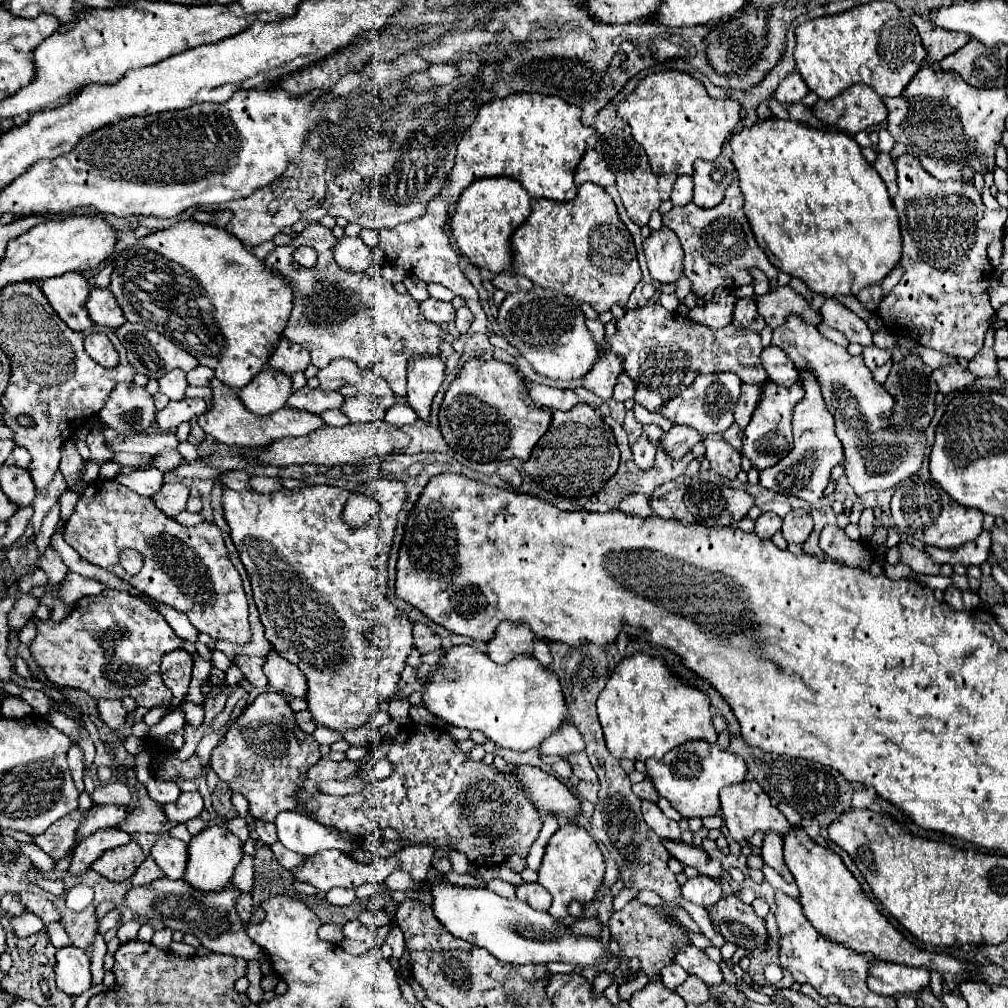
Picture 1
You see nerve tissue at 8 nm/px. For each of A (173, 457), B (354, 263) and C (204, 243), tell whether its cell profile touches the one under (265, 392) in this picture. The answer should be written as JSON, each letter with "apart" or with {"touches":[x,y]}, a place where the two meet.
{"A":"apart","B":"apart","C":{"touches":[252,379]}}

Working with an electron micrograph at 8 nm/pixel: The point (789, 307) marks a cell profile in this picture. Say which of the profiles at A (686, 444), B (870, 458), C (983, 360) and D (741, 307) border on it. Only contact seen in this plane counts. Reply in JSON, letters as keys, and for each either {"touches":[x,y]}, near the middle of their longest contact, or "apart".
{"A":"apart","B":{"touches":[797,318]},"C":"apart","D":{"touches":[758,311]}}

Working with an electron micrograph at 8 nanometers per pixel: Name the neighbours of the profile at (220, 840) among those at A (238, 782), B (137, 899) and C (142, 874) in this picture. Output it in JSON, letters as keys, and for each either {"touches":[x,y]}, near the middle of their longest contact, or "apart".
{"A":"apart","B":{"touches":[204,890]},"C":"apart"}

